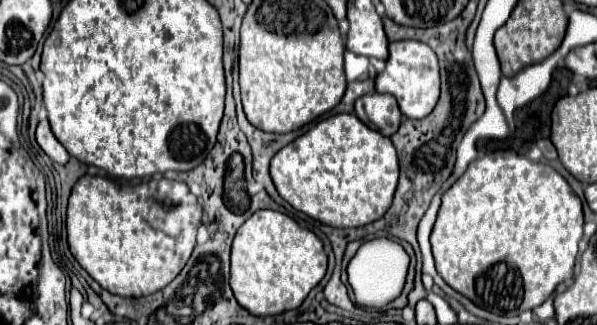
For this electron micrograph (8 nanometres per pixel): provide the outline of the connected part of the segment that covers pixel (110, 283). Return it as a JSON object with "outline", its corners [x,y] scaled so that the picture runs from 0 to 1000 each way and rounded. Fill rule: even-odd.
{"outline":[[[136,542],[119,585],[112,634],[112,751],[139,831],[176,892],[196,911],[236,917],[273,892],[317,800],[330,702],[337,695],[337,634],[310,560],[266,548],[263,560],[199,566],[173,542]]]}

